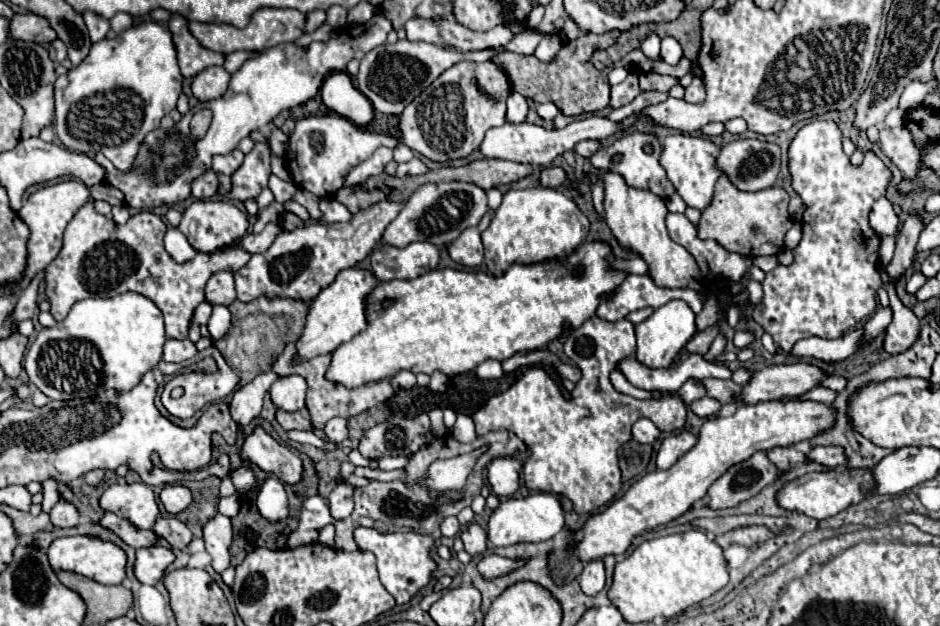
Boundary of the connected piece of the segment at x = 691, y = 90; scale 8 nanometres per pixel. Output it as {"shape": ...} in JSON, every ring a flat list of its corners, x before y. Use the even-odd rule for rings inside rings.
{"shape":[[696,76,696,78,692,80,692,84,686,88,686,96,684,96,684,100,686,100,686,102,690,102,690,104,702,104,702,102,704,102,704,98,706,98,704,82]]}

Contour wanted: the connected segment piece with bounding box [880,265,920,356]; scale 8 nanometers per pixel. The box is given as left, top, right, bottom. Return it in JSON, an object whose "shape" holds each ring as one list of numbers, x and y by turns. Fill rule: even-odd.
{"shape":[[880,265,880,273,883,284,887,289,892,308,892,322,886,328,886,336,882,342,884,352,888,354,900,354,906,352,918,338,920,338,920,320,914,316,910,308,903,305,898,298,894,285,886,274,885,267]]}

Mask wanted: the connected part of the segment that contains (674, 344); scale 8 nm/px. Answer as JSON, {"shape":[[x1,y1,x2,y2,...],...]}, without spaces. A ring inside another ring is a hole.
{"shape":[[672,300,656,308,644,322,636,324,636,360,648,368,666,368,676,358,678,350,696,334,696,314,682,300]]}

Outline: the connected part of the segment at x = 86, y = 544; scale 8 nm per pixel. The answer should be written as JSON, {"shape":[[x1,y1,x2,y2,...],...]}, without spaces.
{"shape":[[72,536,72,538,58,538,48,548,48,560,54,572,66,570,74,574,82,574,90,580,96,580,100,584,122,584,126,578,126,554,112,542,100,542,92,536]]}

